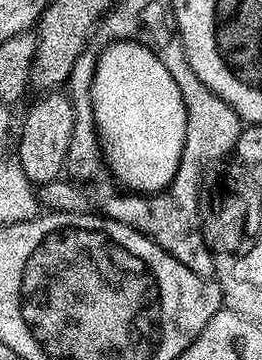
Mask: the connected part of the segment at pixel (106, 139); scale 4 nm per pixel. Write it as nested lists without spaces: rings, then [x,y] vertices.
[[[115,39],[110,44],[104,53],[98,54],[91,84],[91,106],[95,128],[99,131],[102,160],[109,173],[111,169],[112,175],[123,184],[120,186],[124,190],[161,191],[171,184],[173,175],[177,175],[185,147],[187,112],[185,99],[181,99],[181,87],[177,87],[165,63],[161,63],[161,59],[157,59],[157,55],[149,47],[134,39]]]

